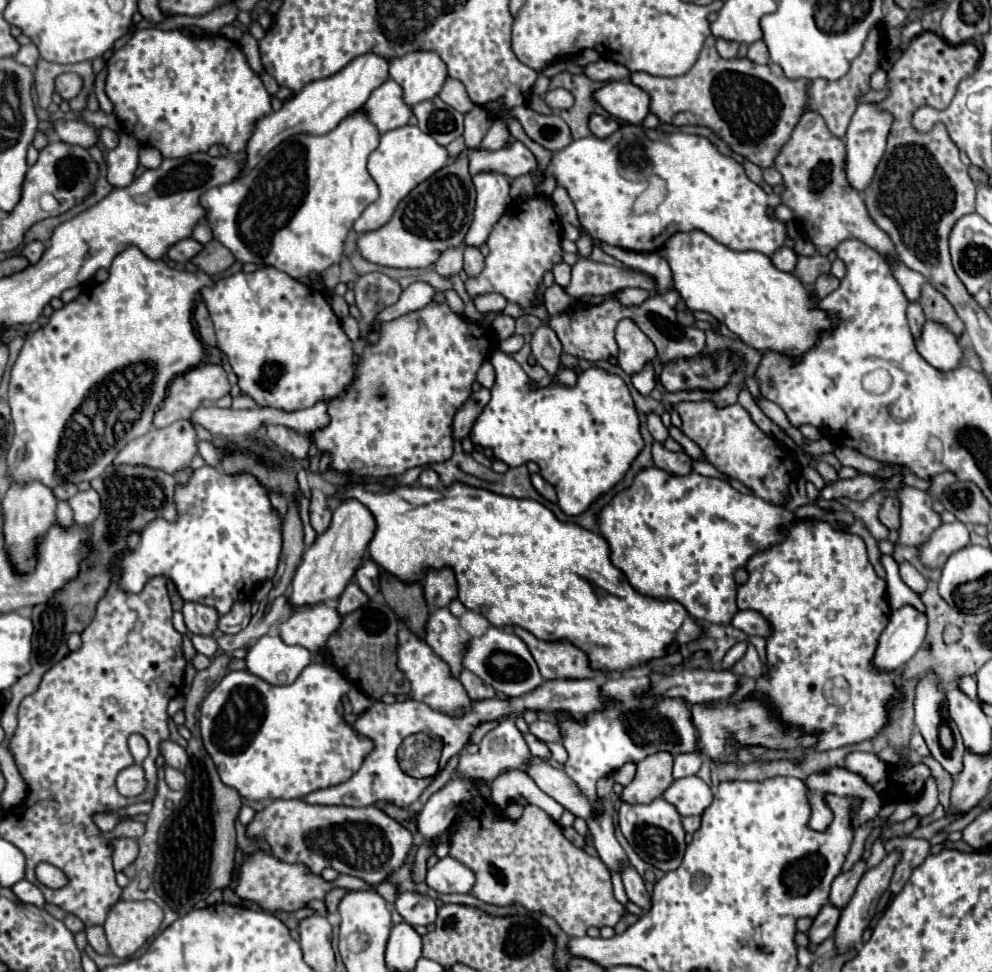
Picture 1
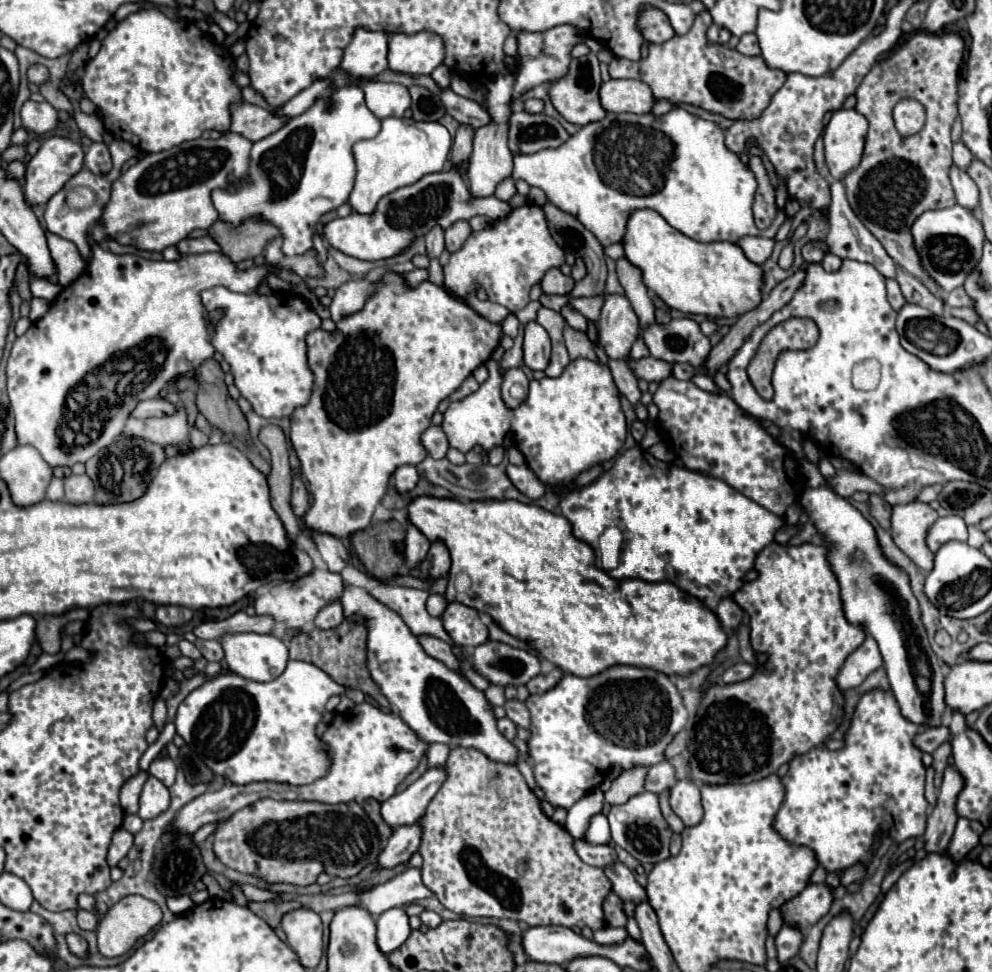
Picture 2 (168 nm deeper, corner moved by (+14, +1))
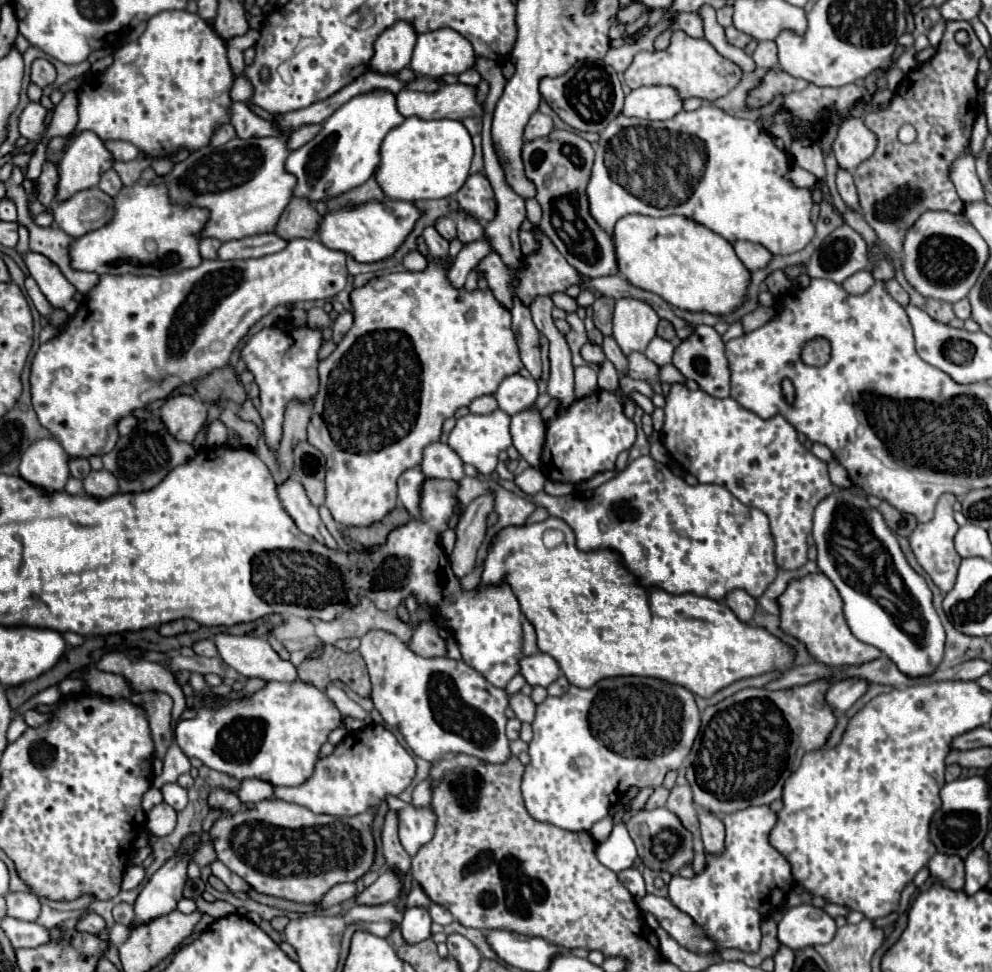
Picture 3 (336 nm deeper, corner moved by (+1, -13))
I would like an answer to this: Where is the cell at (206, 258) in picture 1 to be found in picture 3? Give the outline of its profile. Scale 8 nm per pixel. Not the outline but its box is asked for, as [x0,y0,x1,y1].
[274,199,320,239]

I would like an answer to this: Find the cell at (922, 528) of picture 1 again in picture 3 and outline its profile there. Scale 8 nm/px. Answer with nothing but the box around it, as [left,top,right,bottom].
[910,493,962,593]

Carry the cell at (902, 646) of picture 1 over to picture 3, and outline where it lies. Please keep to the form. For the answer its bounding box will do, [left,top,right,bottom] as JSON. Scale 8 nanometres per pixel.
[826,677,868,713]

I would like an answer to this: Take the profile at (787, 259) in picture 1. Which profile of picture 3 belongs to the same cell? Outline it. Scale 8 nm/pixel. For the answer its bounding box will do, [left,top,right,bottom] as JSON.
[732,241,772,271]

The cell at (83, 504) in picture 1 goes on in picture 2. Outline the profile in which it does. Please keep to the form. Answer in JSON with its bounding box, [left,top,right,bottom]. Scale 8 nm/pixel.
[65,473,95,503]

